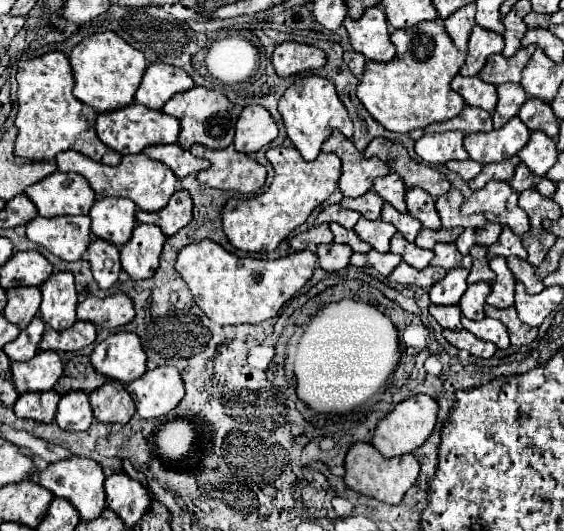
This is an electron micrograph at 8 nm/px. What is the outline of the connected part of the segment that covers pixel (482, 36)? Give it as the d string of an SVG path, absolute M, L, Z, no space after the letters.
M474 26L470 34L470 42L468 42L468 56L464 66L460 68L460 74L476 76L482 70L486 58L490 54L502 52L502 48L504 48L504 38L500 34L482 30L482 26Z

